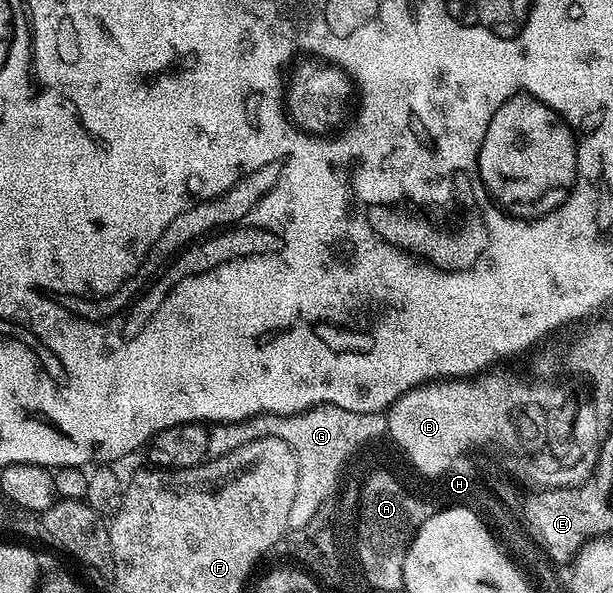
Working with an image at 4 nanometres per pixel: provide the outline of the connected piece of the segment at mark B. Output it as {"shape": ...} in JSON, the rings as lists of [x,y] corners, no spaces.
{"shape":[[[494,368],[477,375],[473,380],[439,380],[415,386],[404,396],[397,398],[385,411],[389,424],[393,427],[394,437],[410,451],[410,457],[424,471],[435,474],[446,467],[451,458],[459,451],[466,450],[475,443],[504,437],[508,425],[508,411],[511,410],[516,393],[516,374],[510,368]]]}

